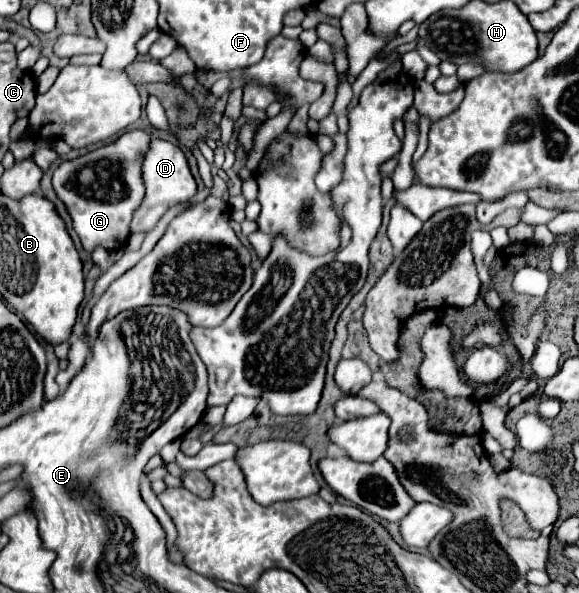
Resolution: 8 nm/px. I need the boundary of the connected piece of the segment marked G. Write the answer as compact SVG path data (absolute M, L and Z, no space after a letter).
M142 129L124 133L114 143L94 149L72 161L64 161L52 177L58 199L66 205L74 231L80 237L82 247L92 253L96 247L118 251L124 247L130 235L130 221L134 211L142 205L144 183L140 179L140 167L144 151L148 149L150 135Z

